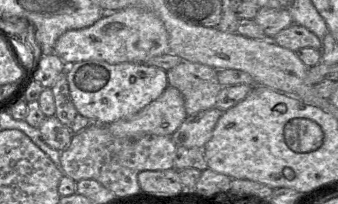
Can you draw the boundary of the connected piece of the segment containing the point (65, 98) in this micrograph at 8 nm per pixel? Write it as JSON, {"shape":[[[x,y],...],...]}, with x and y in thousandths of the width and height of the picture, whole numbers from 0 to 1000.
{"shape":[[[195,343],[172,373],[151,436],[163,495],[163,569],[216,657],[257,627],[272,603],[228,544],[213,500]]]}

